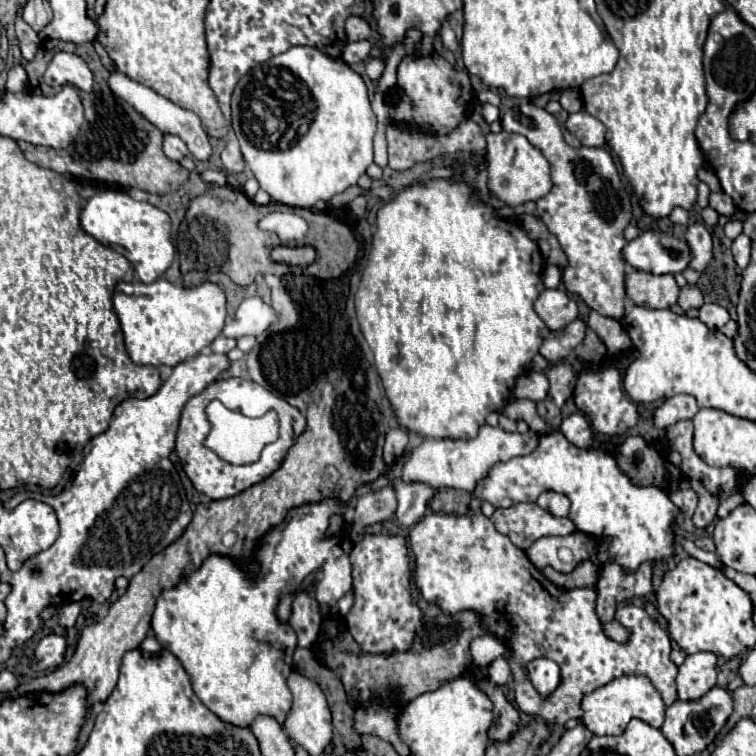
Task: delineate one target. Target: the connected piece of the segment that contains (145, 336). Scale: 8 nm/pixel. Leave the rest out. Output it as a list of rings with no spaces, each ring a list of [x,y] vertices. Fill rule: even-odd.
[[[155,280],[151,284],[143,282],[119,282],[113,292],[113,306],[121,320],[121,330],[125,336],[125,346],[129,358],[141,366],[177,366],[179,362],[197,356],[203,348],[207,348],[225,326],[225,294],[217,284],[205,282],[195,288],[173,286],[169,280]]]

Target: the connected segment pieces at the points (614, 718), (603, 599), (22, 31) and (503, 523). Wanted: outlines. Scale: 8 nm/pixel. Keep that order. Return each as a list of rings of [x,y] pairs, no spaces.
[[[625,674],[621,678],[615,678],[607,686],[597,688],[593,694],[585,696],[583,710],[585,710],[585,716],[581,718],[583,724],[589,730],[593,730],[597,736],[603,736],[603,734],[619,736],[627,728],[627,722],[631,722],[633,718],[639,718],[653,728],[661,728],[665,720],[667,704],[663,702],[663,696],[659,694],[659,690],[655,690],[653,682],[647,676]]]
[[[607,564],[599,572],[597,582],[597,616],[603,622],[603,630],[609,638],[625,642],[629,632],[615,619],[615,610],[621,600],[633,596],[647,596],[651,586],[651,566],[643,564],[635,574],[625,574],[617,564]]]
[[[21,10],[17,12],[15,16],[15,32],[17,32],[17,38],[19,38],[19,44],[21,44],[21,54],[25,58],[25,62],[31,62],[37,54],[37,48],[41,46],[41,38],[37,32],[31,30],[31,26],[23,20],[21,16]]]
[[[515,504],[511,508],[497,508],[491,516],[495,528],[511,536],[511,542],[521,550],[527,550],[535,540],[543,536],[567,536],[575,532],[575,524],[569,518],[553,516],[537,504]]]

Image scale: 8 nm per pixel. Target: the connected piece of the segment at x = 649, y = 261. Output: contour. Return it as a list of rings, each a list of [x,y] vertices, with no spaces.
[[[661,230],[643,232],[625,246],[623,254],[629,266],[651,274],[677,274],[691,262],[687,242]]]

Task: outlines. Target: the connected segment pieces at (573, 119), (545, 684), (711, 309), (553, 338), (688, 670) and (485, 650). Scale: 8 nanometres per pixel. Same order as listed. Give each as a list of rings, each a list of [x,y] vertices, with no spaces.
[[[585,110],[571,114],[567,118],[569,132],[573,132],[583,146],[605,146],[605,134],[607,134],[607,126],[603,126],[603,122],[599,122],[595,116],[587,114]]]
[[[535,658],[527,662],[525,672],[529,674],[531,686],[539,692],[541,698],[549,698],[559,688],[561,670],[559,670],[559,664],[551,662],[549,658]]]
[[[705,304],[703,308],[699,308],[699,320],[703,324],[707,324],[713,330],[719,330],[721,326],[725,326],[729,322],[729,314],[727,310],[723,310],[717,304]]]
[[[575,320],[571,324],[567,324],[563,330],[555,330],[555,332],[549,332],[549,336],[543,340],[541,348],[539,348],[539,354],[555,364],[555,362],[561,362],[565,360],[571,350],[581,344],[583,336],[585,336],[585,322],[583,320]]]
[[[699,652],[685,658],[683,666],[679,666],[679,676],[677,676],[679,700],[689,702],[695,698],[703,698],[703,694],[707,694],[707,690],[715,686],[717,682],[715,662],[717,656],[711,652]]]
[[[481,636],[471,642],[471,654],[477,666],[487,666],[497,658],[509,660],[511,650],[505,644],[499,644],[493,636]]]

